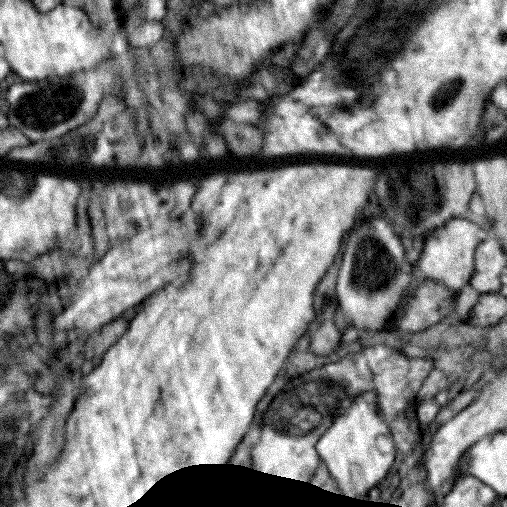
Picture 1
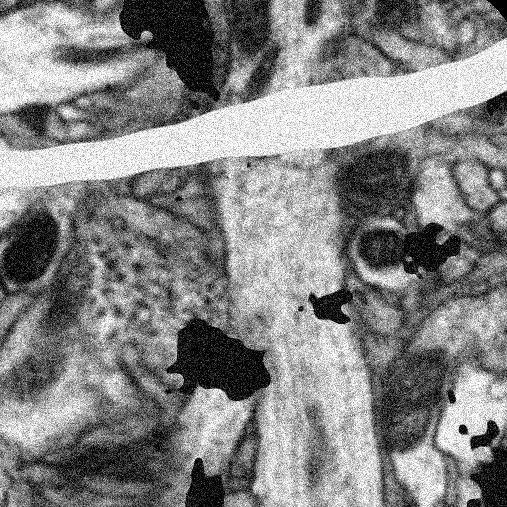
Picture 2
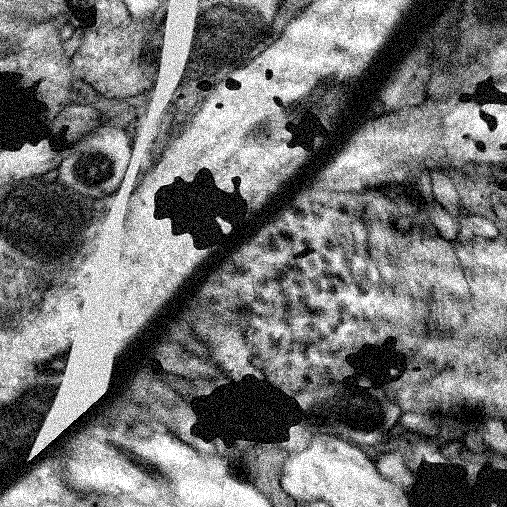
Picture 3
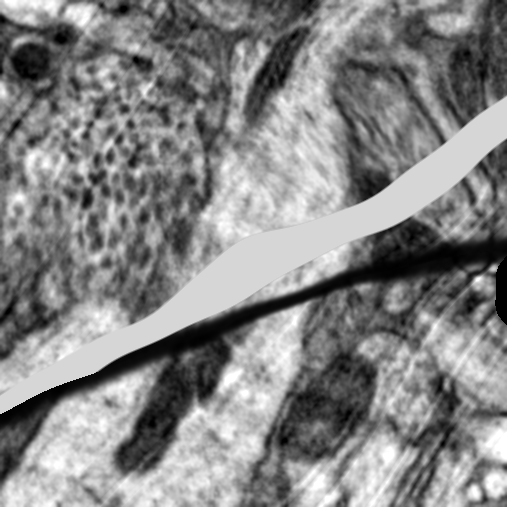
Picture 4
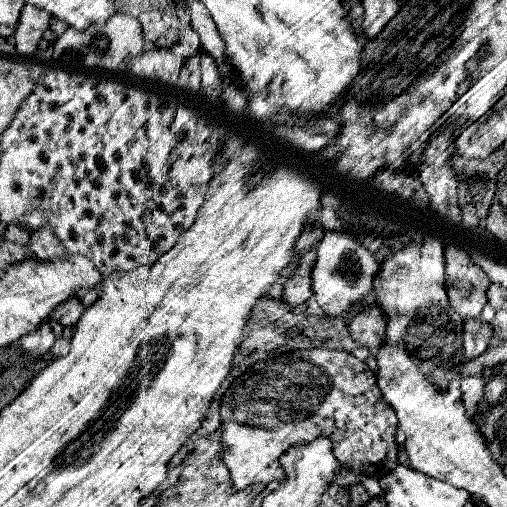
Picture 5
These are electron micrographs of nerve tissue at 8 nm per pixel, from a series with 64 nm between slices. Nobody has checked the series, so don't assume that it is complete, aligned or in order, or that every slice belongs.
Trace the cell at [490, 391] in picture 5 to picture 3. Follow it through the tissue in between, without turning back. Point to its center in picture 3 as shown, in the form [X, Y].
[0, 46]

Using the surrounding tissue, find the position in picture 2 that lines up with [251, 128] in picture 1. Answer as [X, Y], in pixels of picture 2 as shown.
[203, 200]

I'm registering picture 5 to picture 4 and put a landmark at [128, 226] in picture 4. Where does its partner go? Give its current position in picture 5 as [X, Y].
[116, 220]

